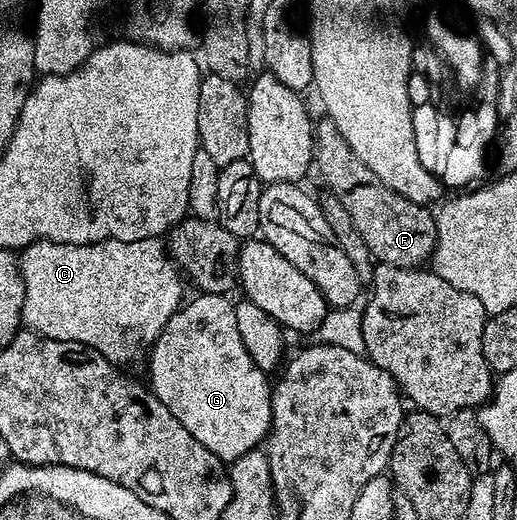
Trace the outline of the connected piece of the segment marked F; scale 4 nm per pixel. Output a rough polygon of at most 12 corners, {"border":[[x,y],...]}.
{"border":[[333,120],[315,147],[374,260],[421,267],[437,219],[374,178]]}

